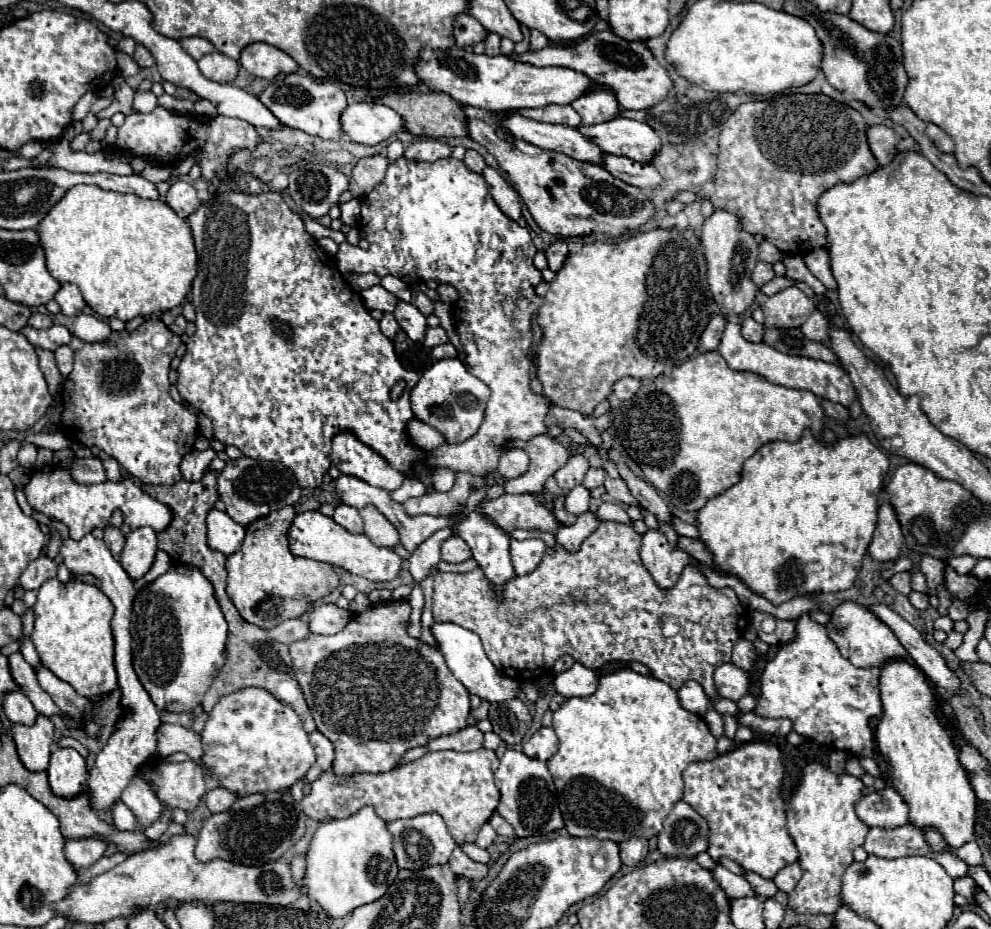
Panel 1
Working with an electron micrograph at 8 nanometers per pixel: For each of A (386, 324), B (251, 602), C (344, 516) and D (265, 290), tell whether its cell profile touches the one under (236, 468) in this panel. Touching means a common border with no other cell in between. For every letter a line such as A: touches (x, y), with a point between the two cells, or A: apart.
A: apart
B: touches (270, 512)
C: apart
D: touches (279, 462)

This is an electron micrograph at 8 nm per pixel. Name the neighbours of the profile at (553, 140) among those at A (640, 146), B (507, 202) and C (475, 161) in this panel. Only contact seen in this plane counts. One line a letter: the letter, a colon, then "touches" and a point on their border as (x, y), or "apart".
A: touches (591, 140)
B: apart
C: apart

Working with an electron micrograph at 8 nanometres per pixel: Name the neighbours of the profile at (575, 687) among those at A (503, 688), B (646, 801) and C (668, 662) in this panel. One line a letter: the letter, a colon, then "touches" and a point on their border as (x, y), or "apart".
A: apart
B: touches (590, 694)
C: touches (587, 666)

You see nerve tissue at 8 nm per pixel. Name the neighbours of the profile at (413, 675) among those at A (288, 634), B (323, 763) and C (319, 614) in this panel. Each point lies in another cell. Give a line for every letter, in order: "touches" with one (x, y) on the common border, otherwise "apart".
A: touches (298, 640)
B: touches (331, 744)
C: touches (336, 632)

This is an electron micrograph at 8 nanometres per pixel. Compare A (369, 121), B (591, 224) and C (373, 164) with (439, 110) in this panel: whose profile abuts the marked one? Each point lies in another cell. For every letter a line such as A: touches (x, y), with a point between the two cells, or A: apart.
A: touches (393, 110)
B: touches (466, 126)
C: apart

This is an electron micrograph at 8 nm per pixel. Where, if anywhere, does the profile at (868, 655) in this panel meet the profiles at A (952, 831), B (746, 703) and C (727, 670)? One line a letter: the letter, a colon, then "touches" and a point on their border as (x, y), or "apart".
A: touches (896, 660)
B: apart
C: apart

